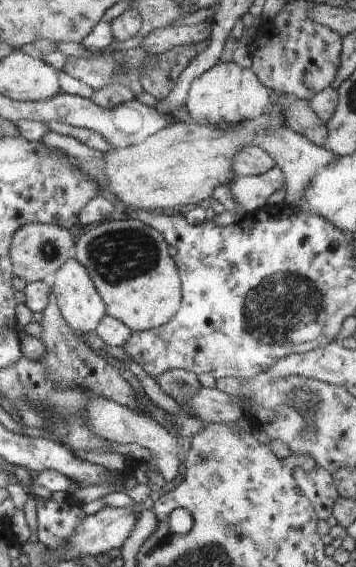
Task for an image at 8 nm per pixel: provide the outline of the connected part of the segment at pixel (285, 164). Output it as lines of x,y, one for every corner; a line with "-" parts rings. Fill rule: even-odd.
286,125
284,127
270,127
266,129
264,133
258,135
258,146
262,148
262,151
266,151
276,161
277,167
282,169
284,173
284,197
283,201
290,207
291,210
299,208
302,205
300,197
304,195
304,189
308,187
312,175
316,173
316,169
324,167
324,165
332,165
336,156
330,153
323,147
318,147
313,143
310,143
306,137
299,133
294,133

